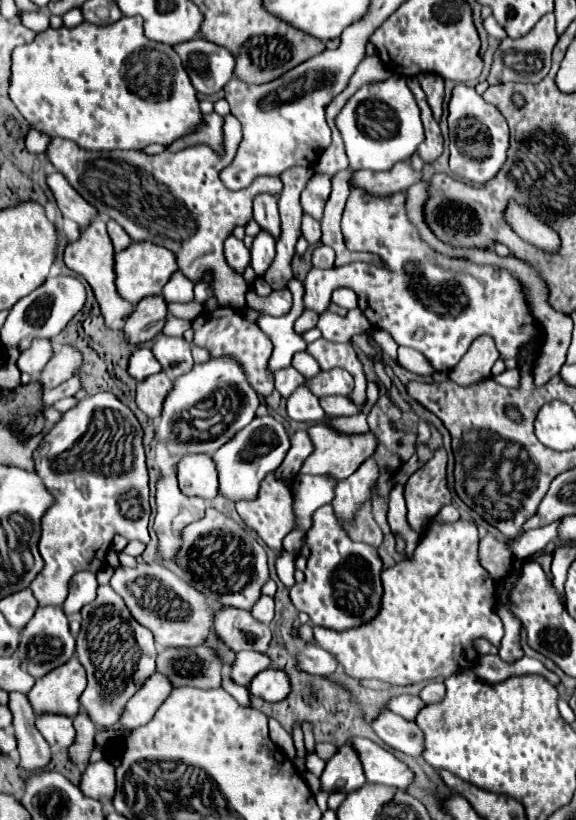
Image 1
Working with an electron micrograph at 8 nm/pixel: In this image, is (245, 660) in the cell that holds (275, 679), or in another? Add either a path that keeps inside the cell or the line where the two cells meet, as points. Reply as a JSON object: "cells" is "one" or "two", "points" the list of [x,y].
{"cells":"two","points":[[247,686],[252,682],[252,679],[256,678],[256,675],[259,675],[262,671],[271,668]]}

